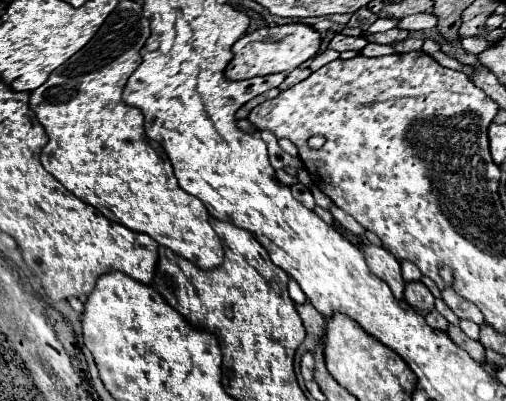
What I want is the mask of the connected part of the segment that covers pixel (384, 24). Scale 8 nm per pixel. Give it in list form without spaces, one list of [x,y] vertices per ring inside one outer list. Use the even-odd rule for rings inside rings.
[[[377,19],[371,27],[367,27],[365,31],[363,31],[363,35],[367,37],[367,35],[371,35],[371,33],[379,33],[379,31],[389,31],[389,29],[393,29],[393,27],[397,27],[397,19]]]

